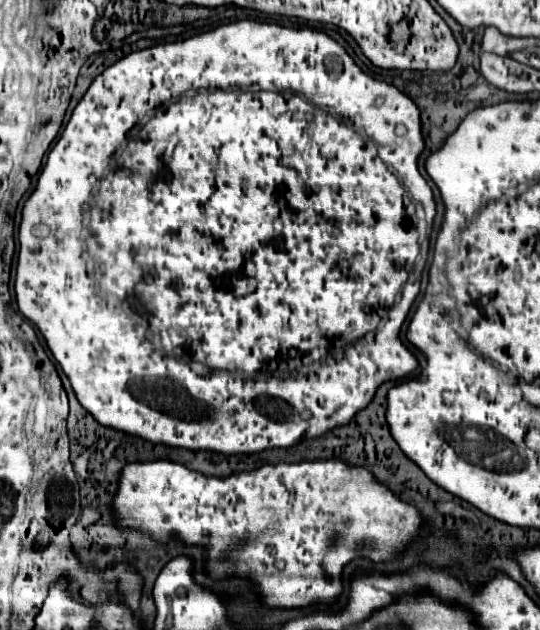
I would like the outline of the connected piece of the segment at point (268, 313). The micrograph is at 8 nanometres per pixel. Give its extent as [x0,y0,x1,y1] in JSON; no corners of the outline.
[16,19,436,455]

